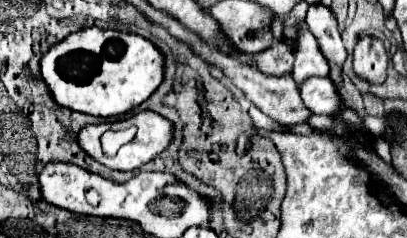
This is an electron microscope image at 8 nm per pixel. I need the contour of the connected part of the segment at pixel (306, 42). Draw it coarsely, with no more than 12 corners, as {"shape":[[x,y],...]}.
{"shape":[[300,23],[292,71],[300,85],[308,77],[330,77],[316,37]]}

